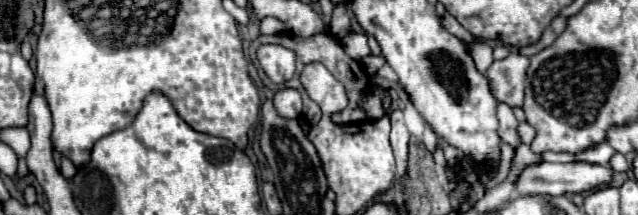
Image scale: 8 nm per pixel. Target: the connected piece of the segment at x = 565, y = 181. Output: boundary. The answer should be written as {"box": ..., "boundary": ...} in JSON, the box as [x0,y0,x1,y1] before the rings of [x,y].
{"box":[518,163,612,195],"boundary":[[[532,163],[518,175],[520,195],[582,193],[612,179],[612,169],[590,163]]]}

